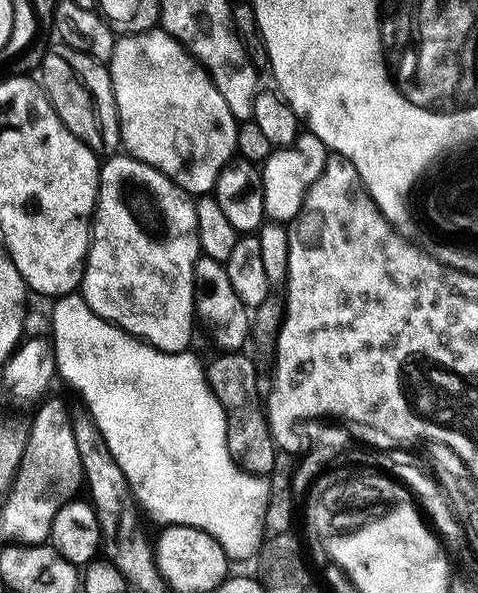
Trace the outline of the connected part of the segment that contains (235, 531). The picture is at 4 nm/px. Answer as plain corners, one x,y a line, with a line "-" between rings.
79,292
65,294
52,303
53,306
53,334
51,341
54,348
55,360
59,378
70,382
81,393
84,409
99,424
99,432
103,432
103,440
107,440
107,448
111,448
111,456
115,456
115,464
123,468
123,476
127,476
127,484
133,491
133,497
140,509
145,510
165,526
190,526
207,532
223,548
223,552
234,563
241,562
244,558
252,559
261,548
263,539
266,537
264,530
264,513
267,512
269,498
269,483
262,475
248,474
237,465
237,461
231,456
227,448
227,424
225,413
219,404
219,400
211,392
211,388
205,379
205,366
203,362
193,355
193,352
184,354
168,354
155,347
147,345
139,338
132,338
127,332
120,330
115,324
103,320
85,302
85,297

